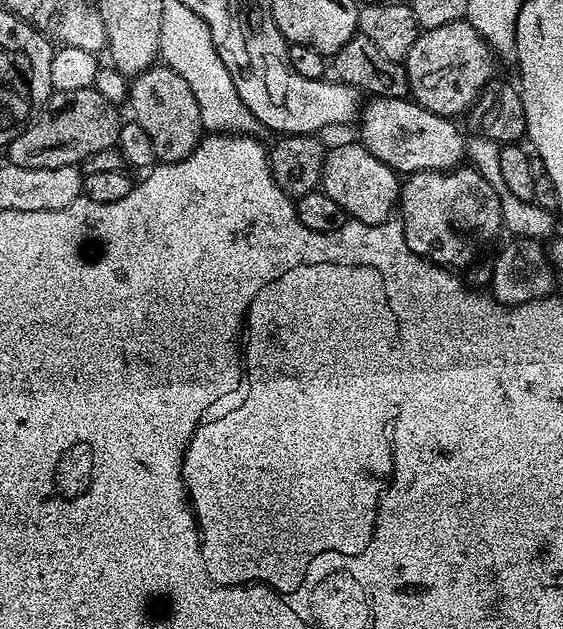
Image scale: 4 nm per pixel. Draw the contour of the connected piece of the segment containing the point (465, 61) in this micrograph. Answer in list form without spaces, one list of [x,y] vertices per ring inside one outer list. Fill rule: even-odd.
[[[465,20],[453,22],[452,24],[440,24],[440,28],[422,30],[405,60],[406,75],[410,85],[409,97],[419,102],[428,112],[439,114],[442,118],[451,120],[465,115],[478,99],[478,95],[490,86],[494,74],[494,61],[496,55],[490,49],[490,45],[472,28],[470,22]]]

